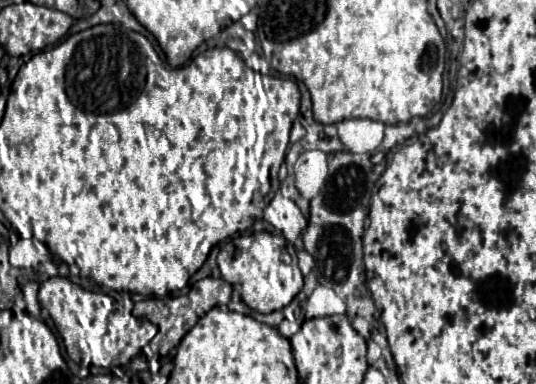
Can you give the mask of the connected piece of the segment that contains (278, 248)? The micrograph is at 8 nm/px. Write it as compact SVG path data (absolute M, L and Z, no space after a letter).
M266 231L236 235L226 245L222 245L218 253L218 267L222 279L234 287L240 287L242 301L258 313L272 313L284 309L302 289L302 273L298 269L296 253L286 263L284 261L286 249L288 249L288 241L284 237Z

